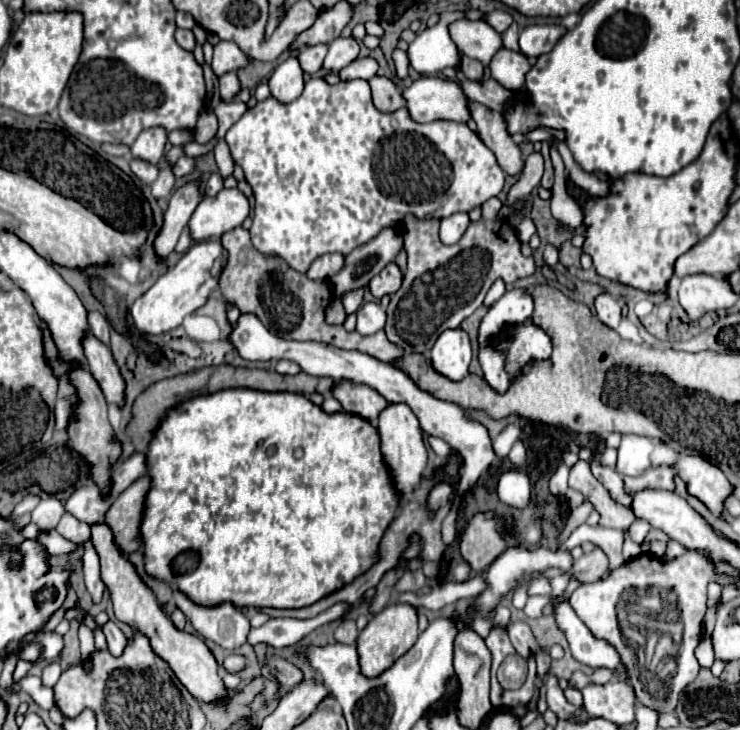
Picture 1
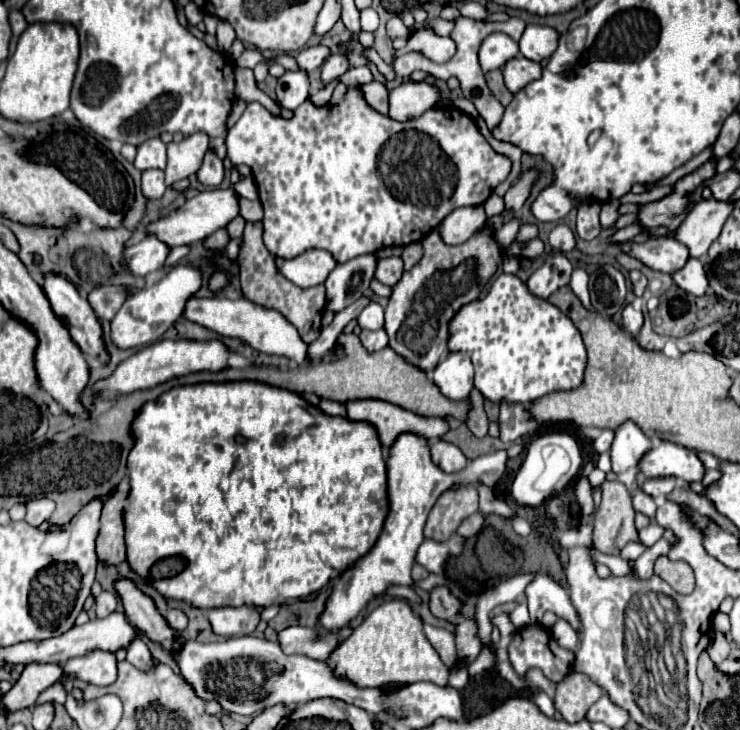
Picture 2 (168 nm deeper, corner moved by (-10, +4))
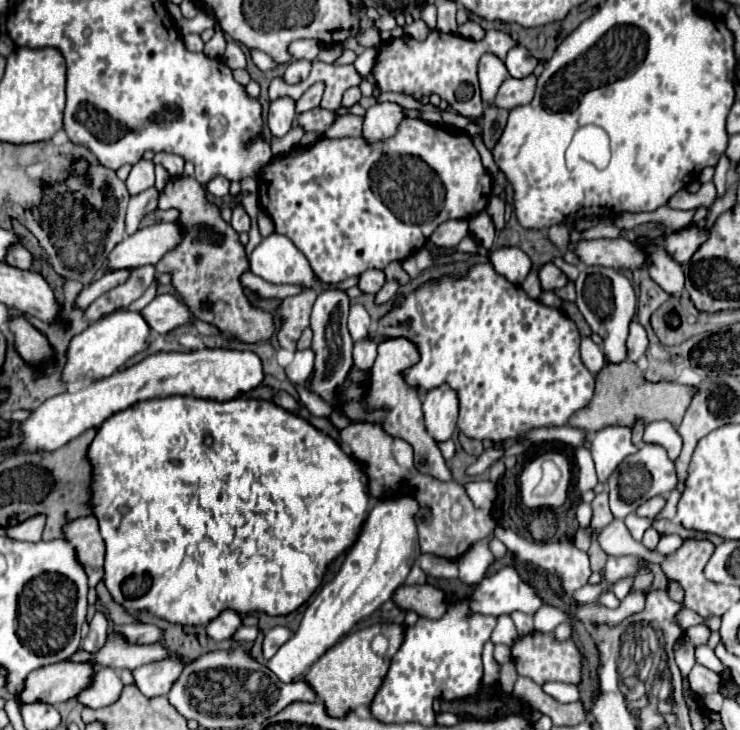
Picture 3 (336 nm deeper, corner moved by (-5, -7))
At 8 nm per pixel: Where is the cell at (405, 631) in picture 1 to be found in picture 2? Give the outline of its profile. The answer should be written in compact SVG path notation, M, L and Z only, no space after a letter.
M386 601L378 605L350 637L338 643L328 655L326 663L332 665L334 675L358 687L380 687L386 683L414 683L432 681L440 687L448 685L448 667L434 651L422 631L422 621L416 617L406 601Z

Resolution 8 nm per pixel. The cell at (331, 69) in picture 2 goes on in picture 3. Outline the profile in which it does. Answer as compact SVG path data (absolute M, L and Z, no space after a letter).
M313 84L313 86L297 100L297 114L299 114L299 112L305 112L305 110L311 110L311 108L317 108L321 98L323 98L323 84Z

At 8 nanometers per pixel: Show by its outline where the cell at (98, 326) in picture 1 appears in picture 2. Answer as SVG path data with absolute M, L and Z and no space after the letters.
M100 285L88 295L88 301L100 319L110 321L118 313L118 309L122 307L126 297L128 297L128 287Z

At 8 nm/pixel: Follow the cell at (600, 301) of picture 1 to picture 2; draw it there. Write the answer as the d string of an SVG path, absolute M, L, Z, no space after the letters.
M626 305L624 311L622 311L622 323L626 327L626 331L636 337L638 331L642 329L642 323L644 323L644 317L642 317L642 311L636 311L632 305Z

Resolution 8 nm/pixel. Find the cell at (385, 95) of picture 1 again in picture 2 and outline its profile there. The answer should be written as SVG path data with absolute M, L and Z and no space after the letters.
M372 81L368 85L362 85L360 87L362 91L362 97L364 101L378 113L388 113L388 89L384 87L384 83L378 83L378 81Z

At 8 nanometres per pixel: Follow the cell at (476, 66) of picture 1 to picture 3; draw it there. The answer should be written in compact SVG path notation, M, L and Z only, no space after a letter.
M493 102L485 106L485 116L483 116L483 142L485 146L491 150L493 144L497 142L499 134L503 132L505 128L505 122L507 122L507 116L509 116L509 110L501 110L497 108Z

